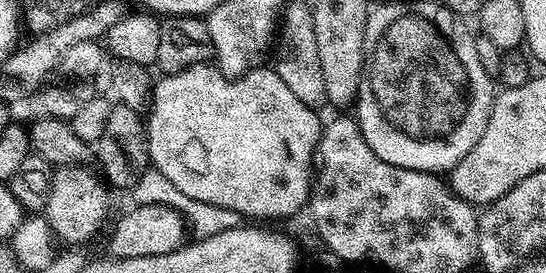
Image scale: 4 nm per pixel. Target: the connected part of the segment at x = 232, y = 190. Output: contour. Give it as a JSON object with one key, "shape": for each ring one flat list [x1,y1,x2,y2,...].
{"shape":[[201,65,191,67,182,73,164,75,155,84,150,100,150,110,146,115,146,134,148,136,148,158,151,166,158,173,163,173,171,183,186,197,194,201,202,201,206,205,218,205,222,209,232,211,237,217,246,218,248,221,268,221,264,219,284,219,287,215,296,215,307,208,308,200,314,186,314,160,316,159,316,147,320,143,322,119,319,119,313,108,303,104,294,95,293,90,285,84,278,73,271,66,259,65,246,72,240,79,228,79,215,66]]}

